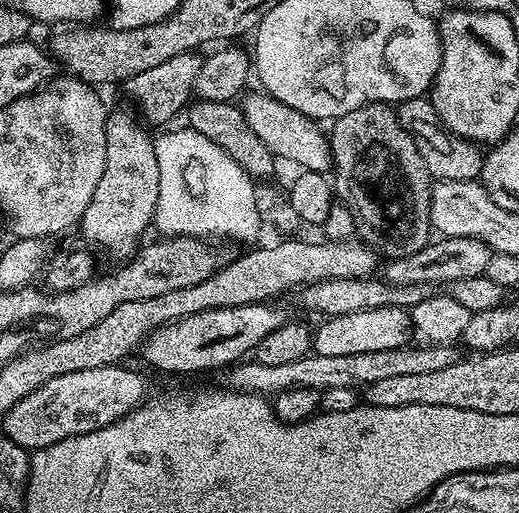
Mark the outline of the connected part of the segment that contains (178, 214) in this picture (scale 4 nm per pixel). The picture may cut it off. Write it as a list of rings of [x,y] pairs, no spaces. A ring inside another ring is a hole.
[[[189,127],[183,129],[174,129],[171,133],[162,133],[153,138],[157,166],[160,169],[160,191],[159,198],[156,202],[156,209],[153,217],[153,228],[159,229],[162,237],[201,237],[203,239],[218,239],[214,237],[231,237],[234,241],[250,241],[258,233],[258,228],[263,228],[263,221],[257,213],[255,196],[253,191],[256,186],[255,178],[249,177],[244,171],[244,167],[240,167],[240,163],[236,163],[230,155],[224,152],[220,147],[216,147],[216,143],[212,143],[212,139],[204,139],[204,135],[200,135],[200,131]]]

